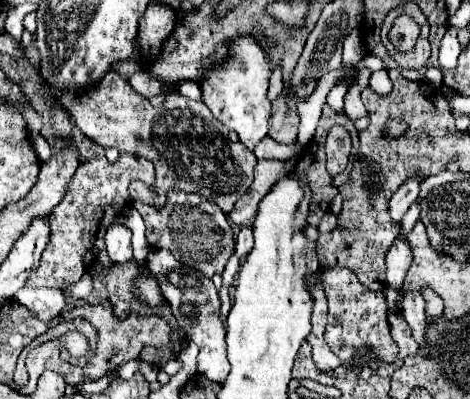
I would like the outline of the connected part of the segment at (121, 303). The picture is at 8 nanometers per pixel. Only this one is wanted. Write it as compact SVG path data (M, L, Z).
M126 262L126 264L114 264L108 274L106 274L106 286L108 286L108 300L112 302L114 316L116 318L128 318L132 312L132 298L130 298L130 286L136 278L136 262Z

